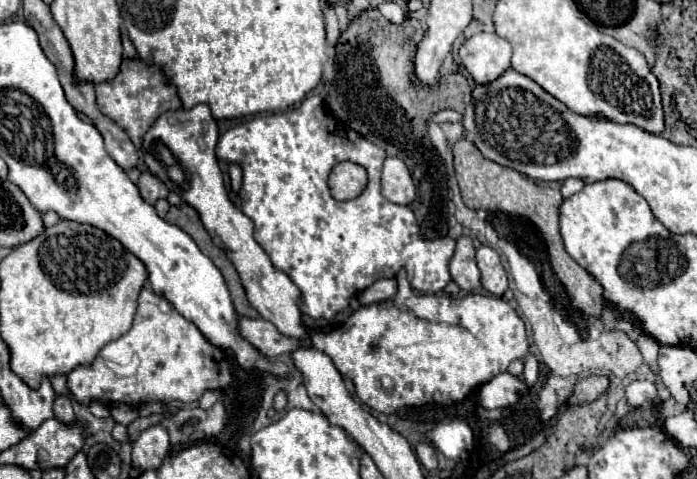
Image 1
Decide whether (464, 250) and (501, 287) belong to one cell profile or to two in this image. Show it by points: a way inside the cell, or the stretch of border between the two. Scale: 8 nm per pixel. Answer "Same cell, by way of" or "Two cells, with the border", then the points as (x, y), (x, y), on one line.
Two cells, with the border (477, 245), (476, 260), (480, 271), (480, 282), (482, 285), (481, 289)

